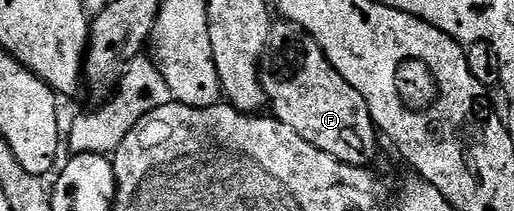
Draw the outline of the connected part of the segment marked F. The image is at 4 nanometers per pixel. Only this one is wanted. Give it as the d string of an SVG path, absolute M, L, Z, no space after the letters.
M277 20L270 25L269 39L265 45L265 55L260 60L261 83L265 89L272 117L277 118L287 128L295 128L307 144L315 144L323 152L335 156L335 160L343 160L352 166L368 167L369 161L377 154L377 138L379 131L373 125L373 117L359 92L339 76L339 72L325 59L323 48L299 24Z

